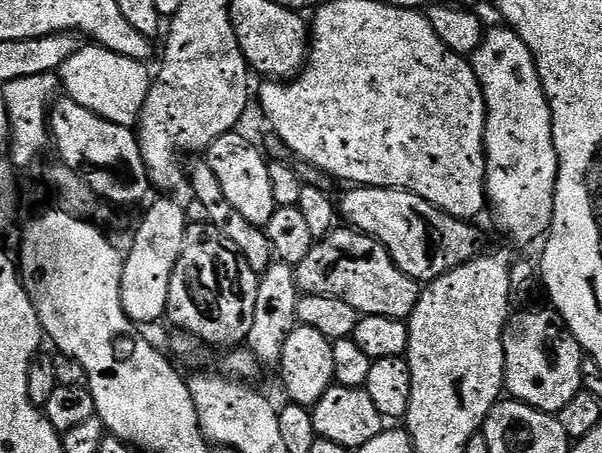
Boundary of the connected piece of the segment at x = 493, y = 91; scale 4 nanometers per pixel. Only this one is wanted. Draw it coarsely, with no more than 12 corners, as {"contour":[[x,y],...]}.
{"contour":[[488,27],[487,204],[515,244],[551,231],[559,159],[529,46]]}

